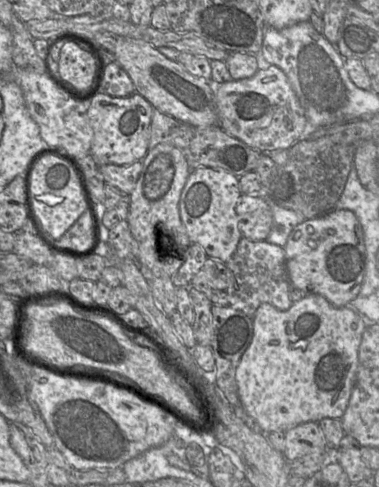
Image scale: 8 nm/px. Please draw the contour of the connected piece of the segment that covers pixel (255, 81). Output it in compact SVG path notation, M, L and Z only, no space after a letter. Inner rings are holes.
M275 65L258 70L250 78L214 84L214 103L218 125L261 153L289 150L309 131L304 110L288 77Z

